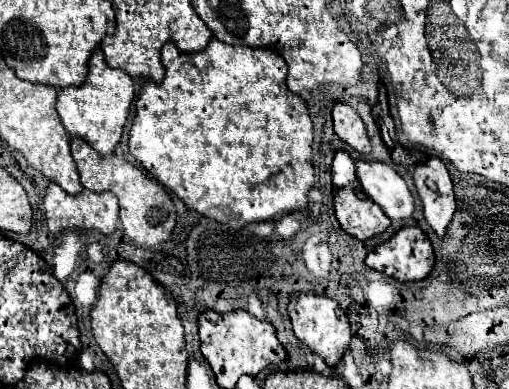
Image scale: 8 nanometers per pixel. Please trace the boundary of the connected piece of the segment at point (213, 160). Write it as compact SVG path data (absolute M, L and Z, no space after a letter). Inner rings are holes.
M211 39L207 49L199 53L181 53L175 49L173 43L163 45L161 49L161 63L165 65L165 79L161 83L151 83L147 81L145 87L141 89L141 95L137 99L137 115L129 131L129 151L131 155L143 165L143 169L155 177L163 187L171 189L189 209L201 213L207 219L219 221L223 225L229 225L231 229L241 229L249 223L261 223L261 221L275 221L285 213L293 213L299 209L305 209L309 203L309 189L313 187L315 179L315 169L313 169L313 123L307 111L305 101L291 93L287 89L287 63L275 53L273 49L253 49L253 47L237 47L237 45L227 45L217 39Z

